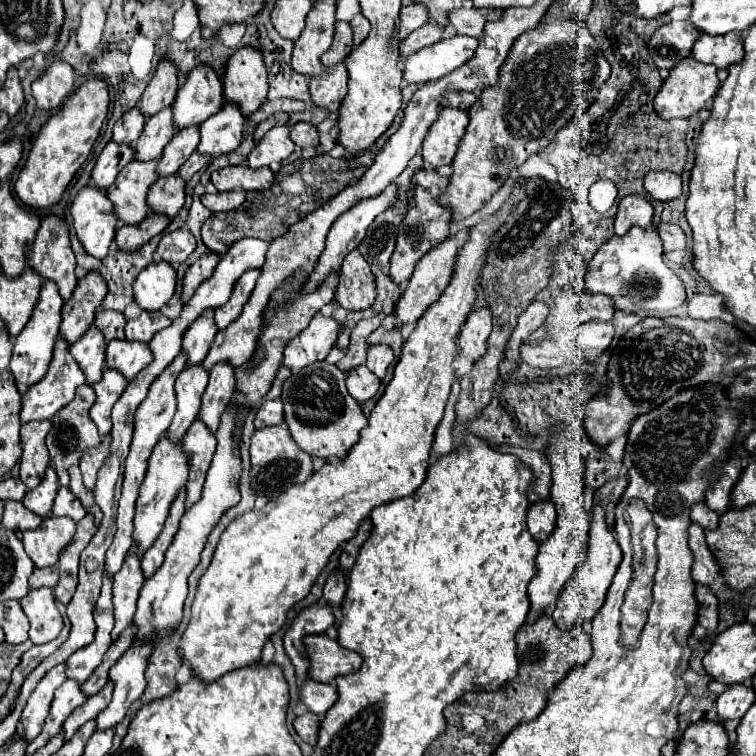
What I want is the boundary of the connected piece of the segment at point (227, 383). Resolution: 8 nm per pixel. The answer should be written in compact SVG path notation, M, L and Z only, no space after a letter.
M220 362L210 370L210 382L202 394L202 406L198 418L206 424L206 428L216 434L220 426L220 418L232 398L234 392L234 366Z

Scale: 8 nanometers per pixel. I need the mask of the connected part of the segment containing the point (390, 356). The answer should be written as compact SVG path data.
M374 344L374 346L368 348L366 366L368 366L378 378L384 378L386 368L390 366L392 360L394 360L394 352L392 352L390 346L386 346L386 344Z

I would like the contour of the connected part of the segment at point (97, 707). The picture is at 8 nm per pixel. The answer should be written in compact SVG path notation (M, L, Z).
M108 682L96 696L90 696L86 698L86 702L82 706L78 706L64 722L62 730L64 730L64 742L68 742L74 732L78 732L80 726L84 726L88 720L94 720L108 704L110 704L110 698L112 698L112 684Z

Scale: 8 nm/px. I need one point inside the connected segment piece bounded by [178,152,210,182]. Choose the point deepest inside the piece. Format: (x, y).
(196, 162)

